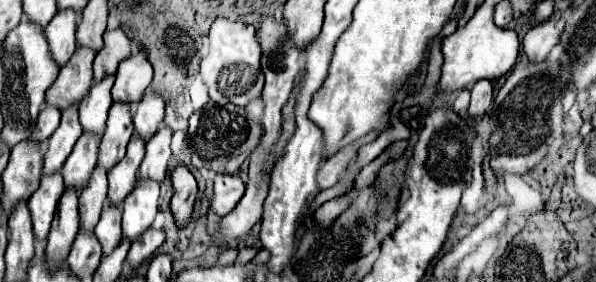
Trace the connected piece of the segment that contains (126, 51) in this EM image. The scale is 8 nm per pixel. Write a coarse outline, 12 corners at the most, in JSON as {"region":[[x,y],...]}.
{"region":[[118,28],[104,34],[94,58],[94,82],[116,74],[132,54],[132,42]]}

